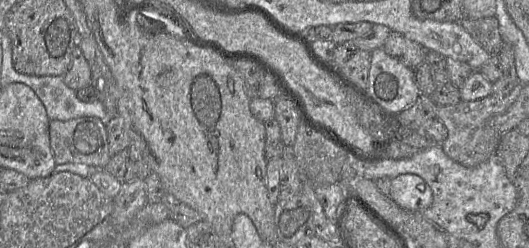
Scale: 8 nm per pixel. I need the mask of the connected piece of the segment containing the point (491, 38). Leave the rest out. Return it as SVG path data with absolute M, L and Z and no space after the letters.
M495 16L477 19L463 17L460 24L490 55L499 54L503 40Z

